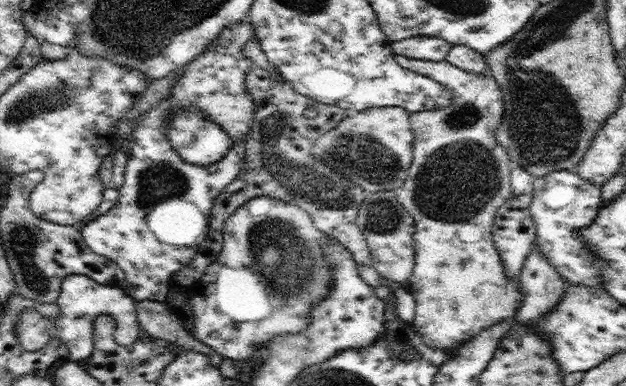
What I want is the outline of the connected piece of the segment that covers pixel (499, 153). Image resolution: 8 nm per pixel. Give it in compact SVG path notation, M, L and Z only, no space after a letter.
M396 55L395 59L401 67L434 79L453 95L453 103L447 107L410 114L414 133L412 164L405 183L394 190L397 201L415 223L415 266L406 284L416 301L414 331L428 347L453 350L497 322L511 322L523 301L523 293L516 282L510 281L503 272L491 234L496 212L513 192L510 183L513 162L505 147L497 143L497 128L503 120L505 103L491 73L467 73L446 59L435 62L406 55Z

